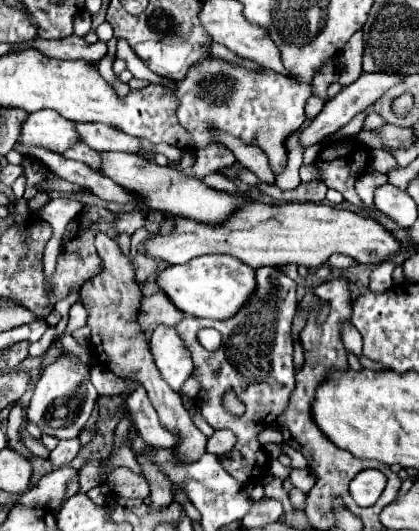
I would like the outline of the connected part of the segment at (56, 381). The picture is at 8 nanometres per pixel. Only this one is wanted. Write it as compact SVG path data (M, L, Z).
M64 354L54 364L46 366L42 378L34 388L34 396L28 404L26 416L28 422L38 426L44 434L52 434L56 438L76 438L84 424L88 422L98 392L90 384L90 370L78 358Z

